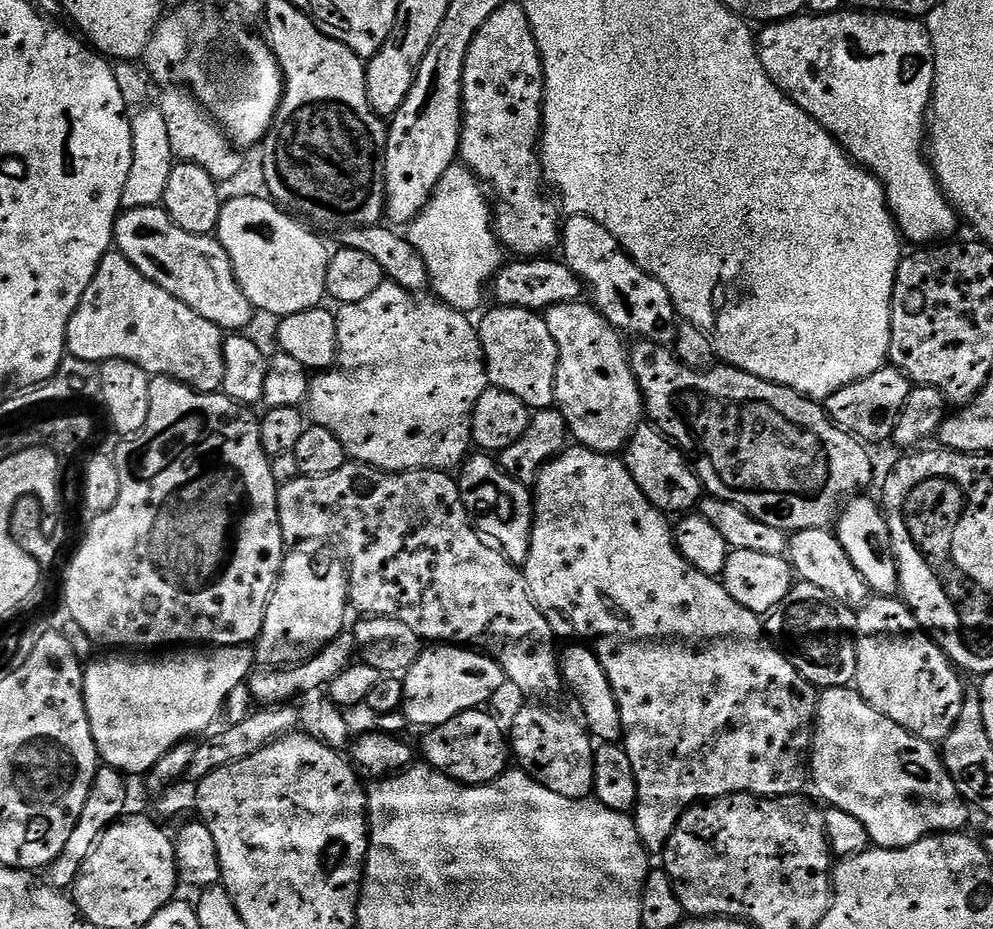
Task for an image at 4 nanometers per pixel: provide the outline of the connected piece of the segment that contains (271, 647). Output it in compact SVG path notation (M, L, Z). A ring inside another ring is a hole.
M289 551L284 557L284 565L270 602L266 606L266 618L262 622L260 637L254 642L256 664L269 668L282 668L299 664L308 659L314 650L332 643L335 636L345 631L344 619L350 613L348 598L348 574L343 563L324 564L317 572L312 572L312 560L300 552Z

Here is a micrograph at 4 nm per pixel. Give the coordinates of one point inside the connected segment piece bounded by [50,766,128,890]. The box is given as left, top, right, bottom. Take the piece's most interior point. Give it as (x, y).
(105, 804)

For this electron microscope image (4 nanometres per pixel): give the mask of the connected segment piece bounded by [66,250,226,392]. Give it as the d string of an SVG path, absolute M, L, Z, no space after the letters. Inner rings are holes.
M109 250L102 258L102 262L98 266L98 270L94 274L90 286L86 286L86 294L82 294L82 302L78 302L78 310L74 310L74 314L70 318L70 322L68 323L68 347L66 352L69 357L78 360L88 360L94 366L106 360L125 360L126 362L134 362L134 366L146 370L149 377L169 376L175 380L182 381L182 383L188 385L190 388L195 388L198 392L220 392L221 389L223 389L224 375L226 374L224 338L225 333L214 322L202 318L202 314L194 314L194 310L190 310L190 306L178 302L178 298L166 294L166 290L162 290L162 286L158 286L154 282L147 280L147 278L143 276L140 271L120 253L120 251Z

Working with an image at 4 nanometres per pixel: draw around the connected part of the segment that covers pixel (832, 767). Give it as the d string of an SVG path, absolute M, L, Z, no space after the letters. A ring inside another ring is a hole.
M855 687L846 688L826 688L819 693L816 701L816 719L814 721L814 731L812 733L812 746L810 749L810 780L820 791L822 799L828 803L833 809L845 811L846 814L853 815L862 822L862 826L868 831L869 841L877 848L905 848L914 842L918 842L927 836L935 836L937 834L947 834L950 832L959 832L965 826L968 820L969 805L963 796L960 795L956 788L956 783L950 778L950 774L944 768L944 761L941 753L936 752L931 743L922 738L918 738L913 732L907 732L902 726L898 726L898 722L894 722L890 718L886 718L886 714L882 714L878 710L874 710L874 706L870 706L870 702L866 702L860 697L860 693Z

